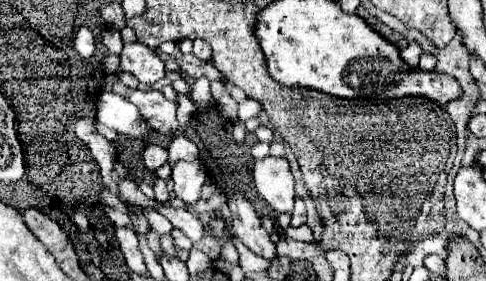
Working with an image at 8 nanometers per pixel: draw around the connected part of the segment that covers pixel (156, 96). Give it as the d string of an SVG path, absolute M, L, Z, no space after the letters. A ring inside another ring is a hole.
M121 81L113 85L113 91L119 93L121 97L125 97L127 101L131 101L133 105L137 105L139 113L143 115L143 119L149 123L151 129L155 129L159 133L177 131L177 119L175 119L177 103L165 99L161 91L155 91L155 89L147 89L147 91L129 89Z

